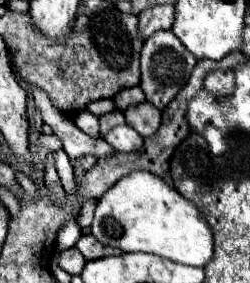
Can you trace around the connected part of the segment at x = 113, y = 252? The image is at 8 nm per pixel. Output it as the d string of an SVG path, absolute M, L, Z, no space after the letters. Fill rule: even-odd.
M91 234L81 236L75 246L77 246L77 250L79 250L87 260L95 260L95 258L103 258L103 256L121 256L121 254L123 254L123 250L105 246L105 244L101 244L99 240L95 240Z

